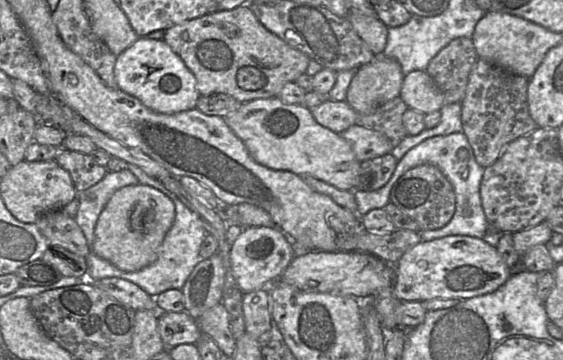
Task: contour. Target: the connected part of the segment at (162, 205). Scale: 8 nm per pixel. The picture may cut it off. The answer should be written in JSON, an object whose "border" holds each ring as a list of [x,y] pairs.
{"border":[[[129,185],[117,190],[99,215],[94,231],[92,252],[126,272],[138,271],[152,264],[175,219],[172,200],[159,190]]]}

